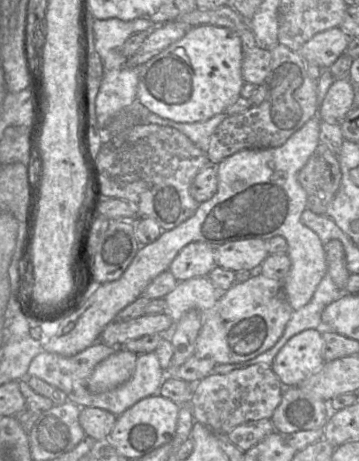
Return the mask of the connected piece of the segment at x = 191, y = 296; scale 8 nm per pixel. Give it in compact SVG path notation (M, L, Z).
M208 277L179 281L176 288L164 297L163 313L172 319L174 325L191 309L198 310L204 320L204 314L214 307L219 298L220 292Z

